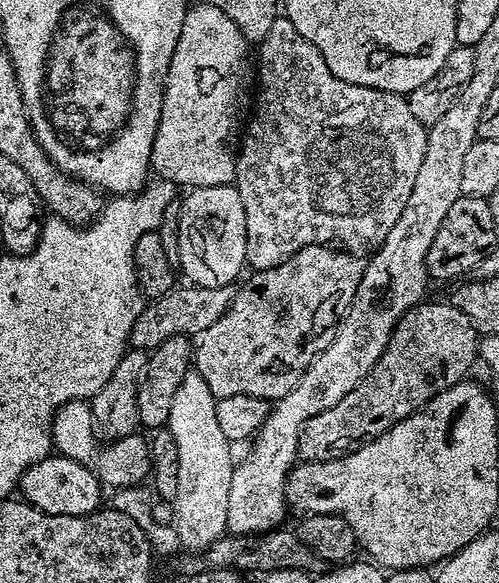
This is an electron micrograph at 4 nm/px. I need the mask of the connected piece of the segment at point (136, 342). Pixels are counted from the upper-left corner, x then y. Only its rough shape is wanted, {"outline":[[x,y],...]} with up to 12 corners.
{"outline":[[234,285],[176,287],[144,305],[129,344],[150,352],[198,336],[231,307]]}

